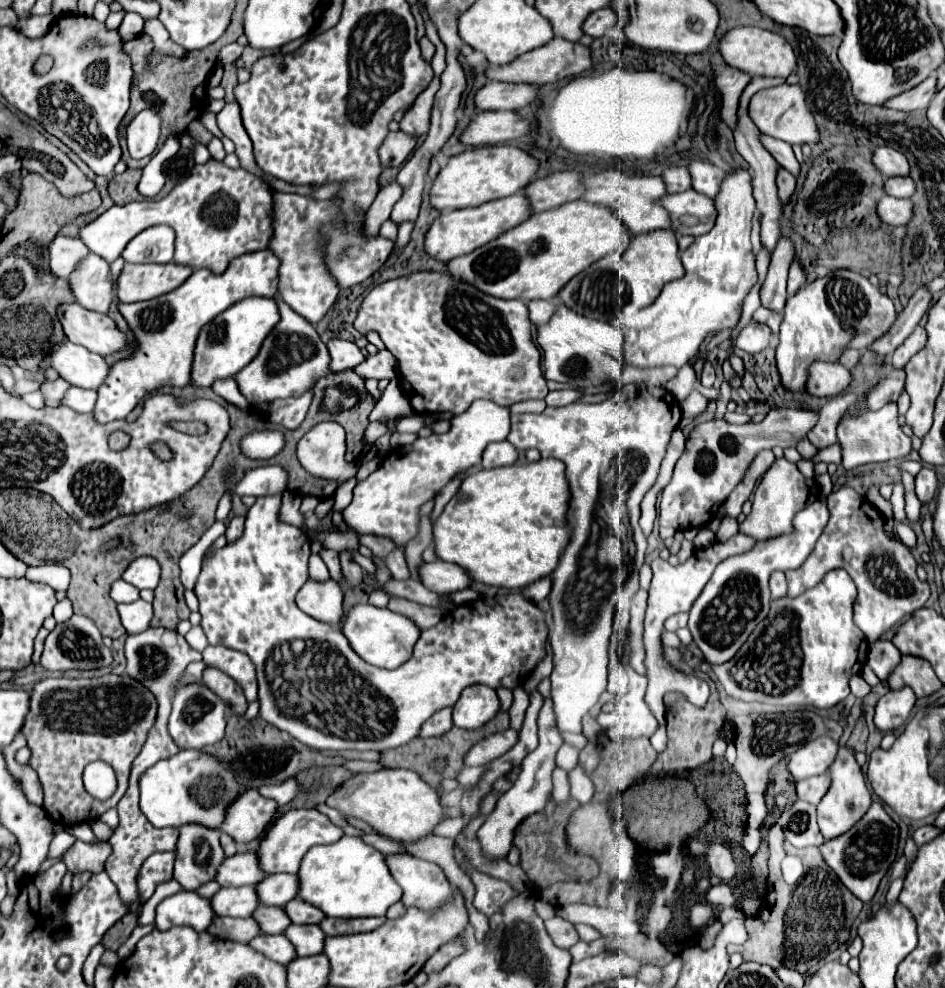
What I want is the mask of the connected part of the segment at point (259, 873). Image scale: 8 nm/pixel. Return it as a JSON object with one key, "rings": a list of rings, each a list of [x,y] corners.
{"rings":[[[239,852],[231,858],[225,858],[225,862],[219,868],[217,882],[221,886],[257,886],[265,876],[267,874],[259,864],[257,852]]]}

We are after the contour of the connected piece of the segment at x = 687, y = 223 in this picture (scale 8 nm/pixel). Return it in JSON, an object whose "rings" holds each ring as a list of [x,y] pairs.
{"rings":[[[687,190],[683,194],[669,194],[663,198],[663,206],[669,210],[673,220],[673,232],[677,236],[691,234],[701,236],[709,232],[717,218],[717,208],[713,198],[701,192]]]}

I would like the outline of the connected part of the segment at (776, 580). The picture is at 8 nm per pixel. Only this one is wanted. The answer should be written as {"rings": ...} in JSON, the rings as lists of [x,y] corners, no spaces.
{"rings":[[[775,572],[769,580],[769,588],[771,588],[771,598],[777,600],[777,598],[785,598],[787,596],[787,580],[785,580],[785,574],[783,572]]]}

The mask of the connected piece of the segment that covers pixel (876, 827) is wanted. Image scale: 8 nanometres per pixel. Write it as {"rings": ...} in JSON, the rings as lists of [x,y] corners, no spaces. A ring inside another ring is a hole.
{"rings":[[[877,800],[871,804],[867,814],[843,836],[837,836],[835,840],[829,840],[819,846],[823,858],[827,864],[837,872],[837,876],[843,880],[843,884],[863,902],[869,902],[883,876],[891,868],[891,864],[897,858],[899,850],[899,826],[897,822],[887,814],[883,804]]]}

